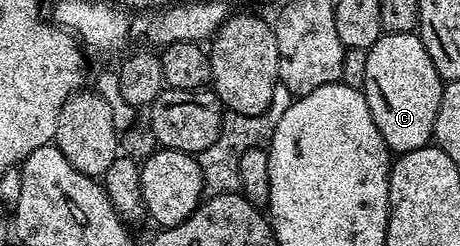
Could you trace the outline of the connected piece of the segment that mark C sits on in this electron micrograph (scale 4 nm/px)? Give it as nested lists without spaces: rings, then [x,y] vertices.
[[[383,33],[382,37],[376,40],[376,44],[372,44],[372,48],[366,51],[364,84],[361,91],[366,95],[372,120],[376,120],[376,128],[380,128],[380,136],[384,136],[387,146],[395,155],[407,154],[416,148],[431,145],[443,85],[444,79],[436,72],[436,64],[432,64],[432,56],[428,56],[422,39],[417,33]]]

